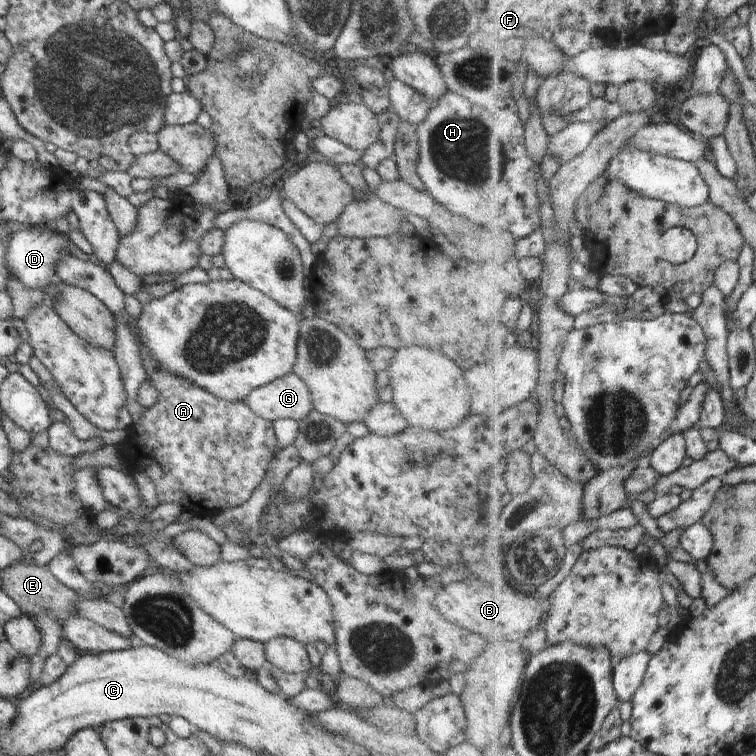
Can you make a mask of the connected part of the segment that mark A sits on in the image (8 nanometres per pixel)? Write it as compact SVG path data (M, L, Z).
M140 340L139 345L141 346L141 357L144 361L148 381L160 391L160 397L157 404L145 408L146 412L144 416L141 417L140 424L132 424L130 428L128 428L130 431L128 438L119 443L125 446L124 460L126 461L126 465L123 466L122 469L128 471L132 478L133 471L144 470L144 472L148 472L150 478L154 481L158 502L175 502L176 504L180 504L186 516L203 516L204 518L212 519L221 512L220 510L222 510L222 508L234 508L234 506L246 502L252 496L252 493L256 492L257 488L262 484L267 473L269 462L273 459L274 450L279 446L278 439L273 429L273 422L258 416L244 401L231 403L216 398L212 393L192 384L189 380L184 380L183 378L164 371L159 365L155 364L155 361L151 358L147 349L141 344Z

